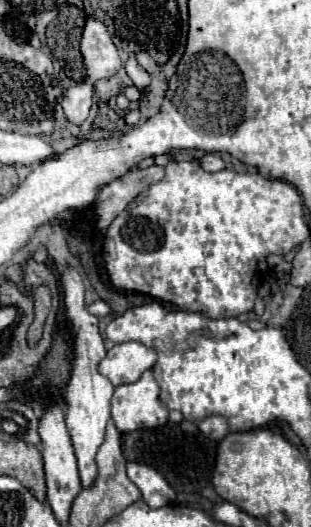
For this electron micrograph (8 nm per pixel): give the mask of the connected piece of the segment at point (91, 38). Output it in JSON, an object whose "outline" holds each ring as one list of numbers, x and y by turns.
{"outline":[[86,18,80,50,84,56,88,78,92,82,114,76,122,66,118,50,112,44,112,38,110,38,106,26,100,20]]}

